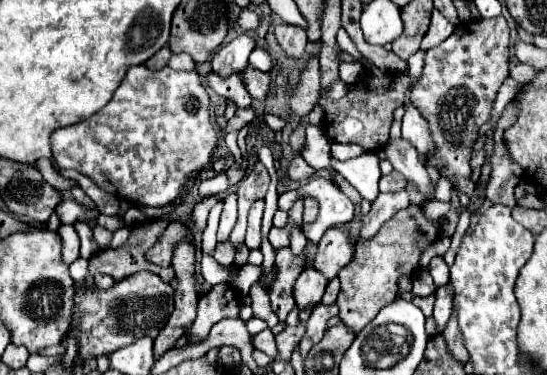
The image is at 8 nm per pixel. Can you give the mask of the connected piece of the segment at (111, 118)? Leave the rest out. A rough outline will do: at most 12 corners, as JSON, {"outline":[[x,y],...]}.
{"outline":[[131,66],[51,134],[59,168],[135,206],[201,180],[219,140],[197,70]]}

